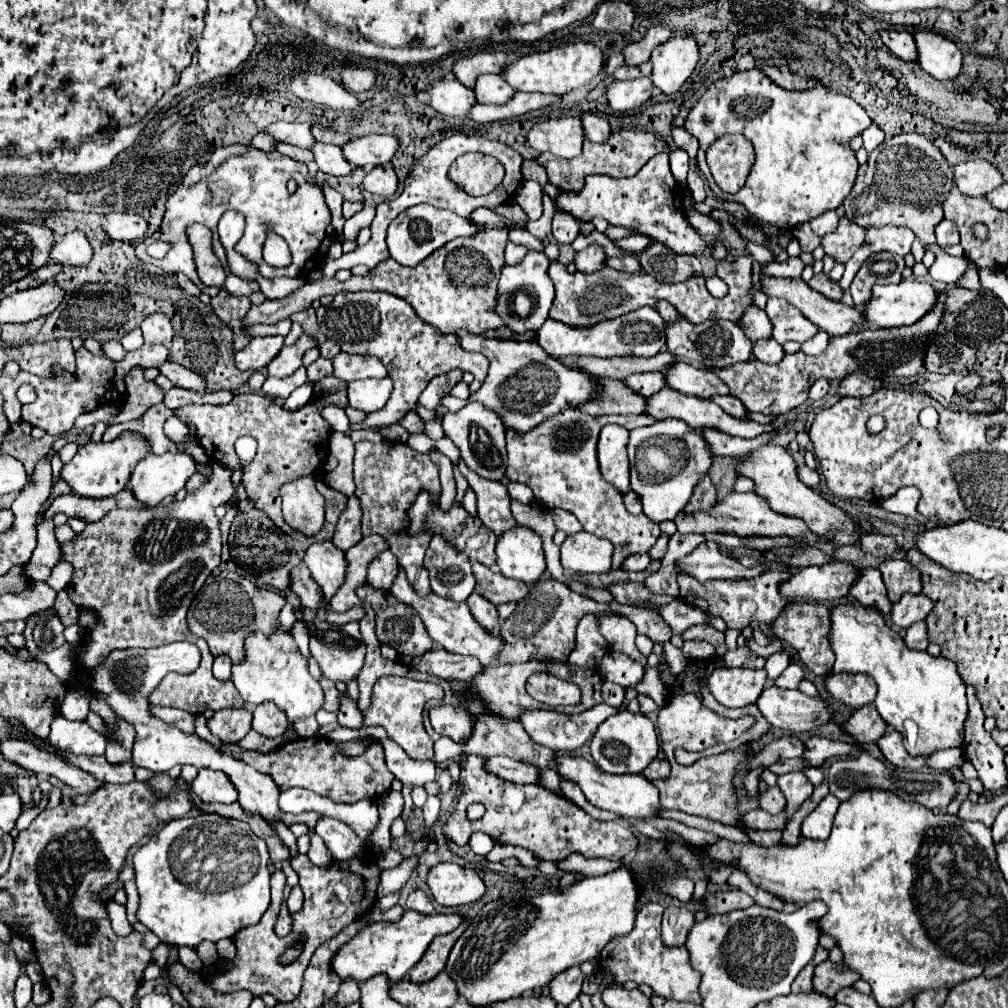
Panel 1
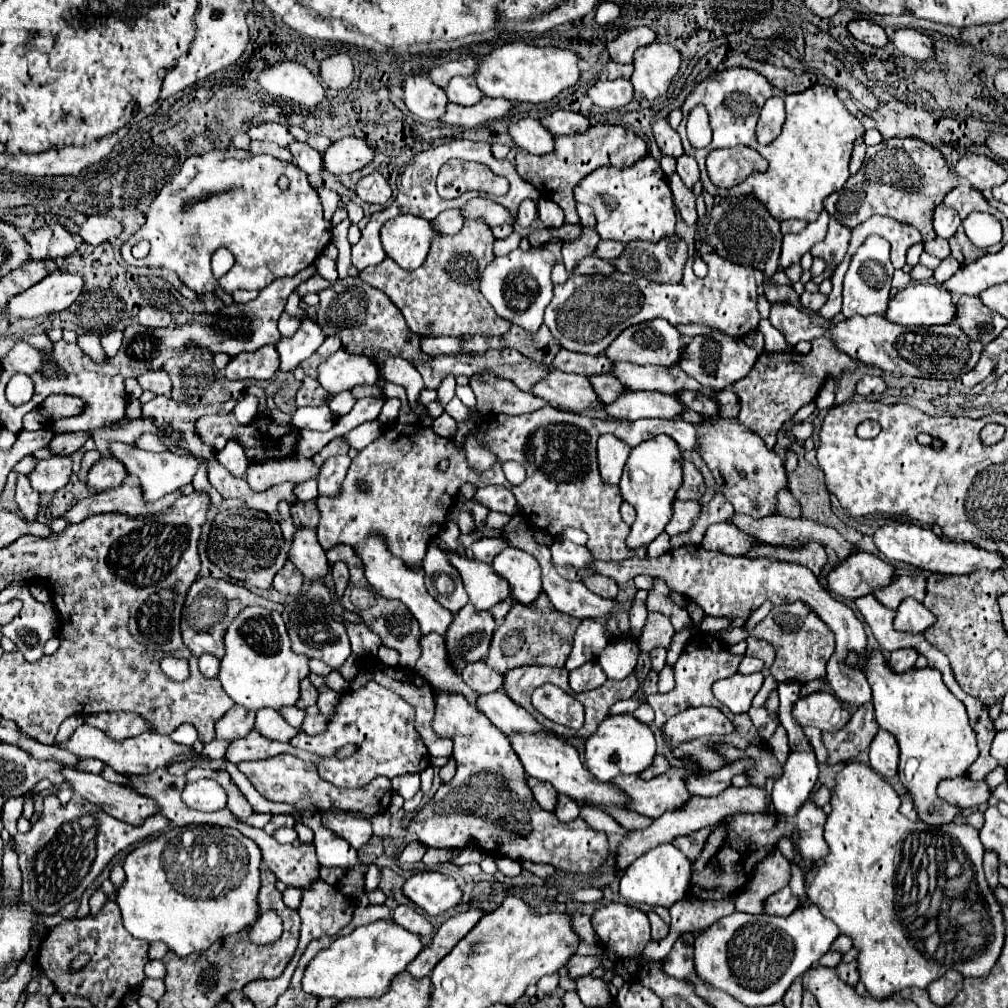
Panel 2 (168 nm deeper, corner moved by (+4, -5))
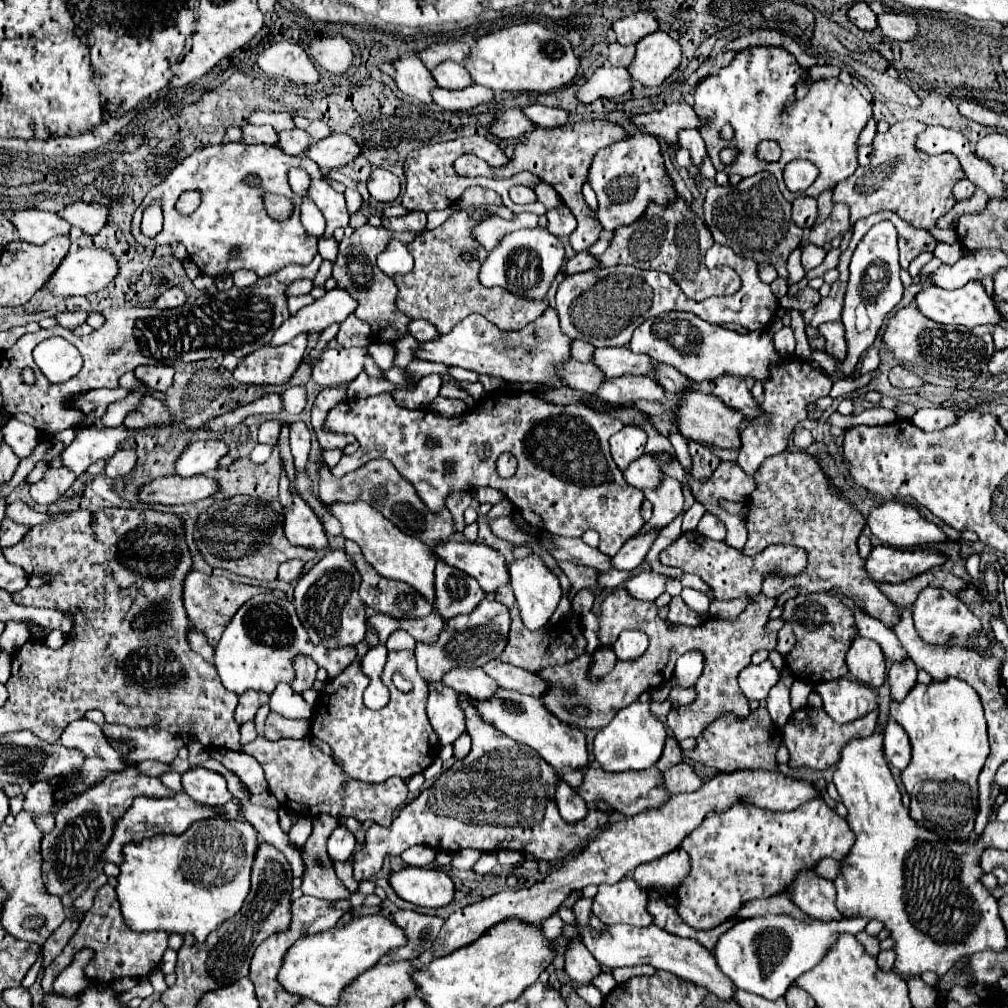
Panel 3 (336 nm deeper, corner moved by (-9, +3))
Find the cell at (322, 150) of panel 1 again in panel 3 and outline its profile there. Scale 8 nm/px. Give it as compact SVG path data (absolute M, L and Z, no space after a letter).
M294 128L294 130L286 130L286 132L280 132L280 142L278 142L278 148L282 148L286 154L292 154L292 156L302 156L306 154L306 150L310 148L310 136L300 130L300 128Z

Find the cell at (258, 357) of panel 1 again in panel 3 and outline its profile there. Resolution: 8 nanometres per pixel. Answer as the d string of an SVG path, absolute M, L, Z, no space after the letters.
M300 334L282 346L264 346L250 352L238 368L234 378L246 384L284 384L296 372L306 352L306 336Z

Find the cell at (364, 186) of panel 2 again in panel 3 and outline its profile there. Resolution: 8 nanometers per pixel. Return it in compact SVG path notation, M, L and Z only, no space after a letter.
M376 168L368 178L368 192L376 202L394 202L400 194L400 180L390 170Z

